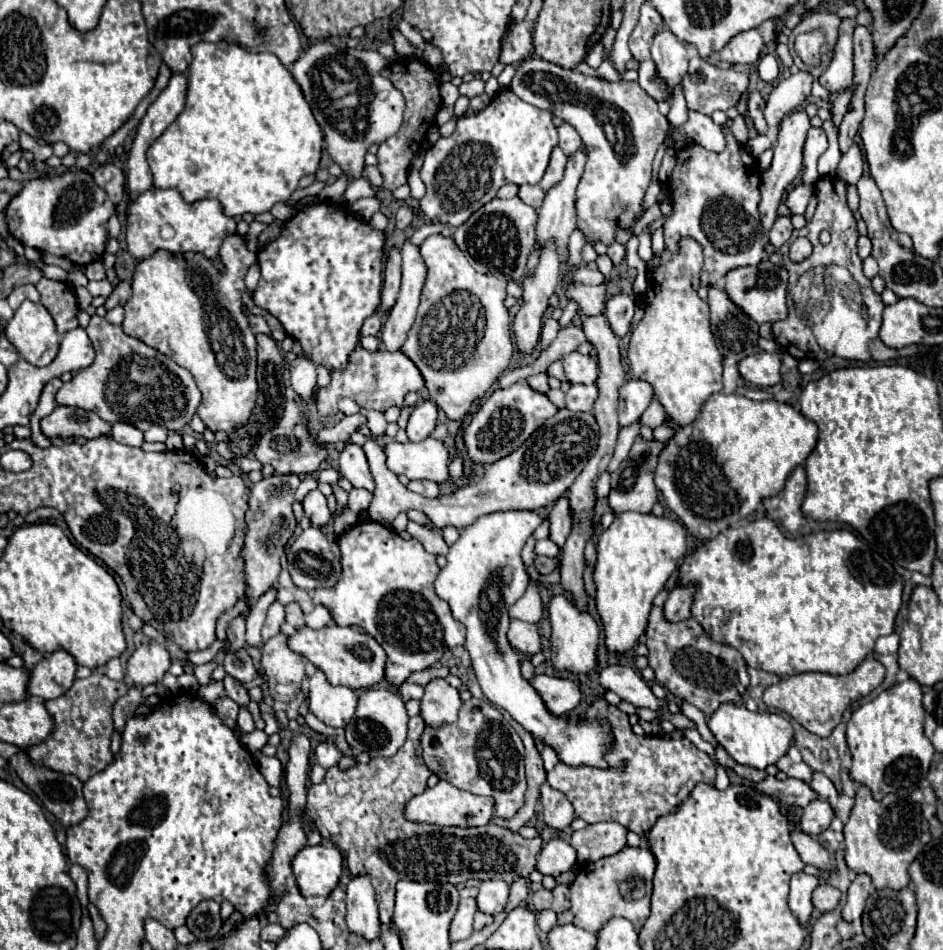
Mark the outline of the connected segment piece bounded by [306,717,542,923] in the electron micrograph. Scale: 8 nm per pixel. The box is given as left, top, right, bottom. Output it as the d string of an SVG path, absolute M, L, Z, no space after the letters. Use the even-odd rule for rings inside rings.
M412 717L408 725L408 739L402 745L402 749L394 757L372 757L366 765L354 765L348 769L340 769L338 765L330 767L322 779L322 783L310 785L308 797L306 797L306 815L316 823L316 827L328 827L328 831L334 827L328 837L338 849L346 855L348 871L358 875L368 875L372 881L372 887L376 891L376 901L380 909L380 921L392 919L392 903L394 903L394 885L400 879L410 881L432 881L432 883L464 883L472 877L476 879L504 879L514 881L518 879L518 873L530 873L532 863L536 863L536 857L542 847L540 835L534 839L524 839L518 833L512 833L506 827L500 827L496 823L486 823L482 827L442 827L442 825L430 825L430 823L410 823L404 819L402 811L406 803L412 799L412 795L418 795L427 789L427 781L430 769L426 767L420 751L420 735L424 733L424 721L422 717Z

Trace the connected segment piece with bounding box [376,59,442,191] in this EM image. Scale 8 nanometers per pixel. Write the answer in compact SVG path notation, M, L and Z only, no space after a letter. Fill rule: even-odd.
M408 59L408 63L390 63L382 75L386 79L390 79L394 83L396 89L402 91L404 99L406 99L406 111L404 111L404 121L402 121L402 127L396 135L388 137L376 157L378 157L378 169L384 177L384 187L388 191L394 191L398 189L400 185L406 185L406 177L408 177L408 167L410 167L410 159L416 155L416 151L420 151L420 143L424 141L424 135L426 131L432 127L434 123L434 115L436 111L440 109L440 93L438 93L438 75L428 67L424 65L422 61L418 59Z

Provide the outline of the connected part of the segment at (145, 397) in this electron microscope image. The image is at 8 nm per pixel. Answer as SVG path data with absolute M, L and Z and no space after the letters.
M94 315L86 333L94 345L96 359L90 367L80 369L56 393L58 405L80 407L94 411L108 423L132 423L146 431L150 425L160 425L170 431L180 431L190 423L200 405L200 389L194 377L160 351L144 345L140 339L128 337L120 325L108 323Z

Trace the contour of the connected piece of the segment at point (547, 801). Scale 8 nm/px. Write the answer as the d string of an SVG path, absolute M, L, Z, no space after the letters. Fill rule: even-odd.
M548 783L540 787L540 803L542 803L542 815L548 827L556 831L566 831L570 823L574 821L574 807L572 803L564 797L564 793L552 789Z

